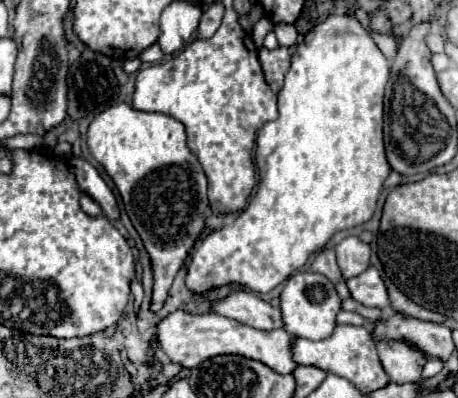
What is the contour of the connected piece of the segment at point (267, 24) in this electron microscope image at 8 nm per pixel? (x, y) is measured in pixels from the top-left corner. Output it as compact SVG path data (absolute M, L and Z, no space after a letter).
M262 17L262 19L254 25L254 29L252 29L254 43L256 43L258 47L262 47L262 41L264 41L264 37L266 37L266 33L268 33L268 31L272 31L272 29L274 29L272 21L270 21L268 17Z

